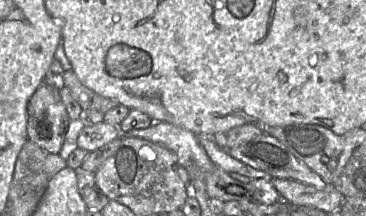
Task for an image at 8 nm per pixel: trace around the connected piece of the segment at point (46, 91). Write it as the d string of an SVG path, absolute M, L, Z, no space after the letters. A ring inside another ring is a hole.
M43 81L27 104L27 140L54 154L60 152L71 120L59 90Z

